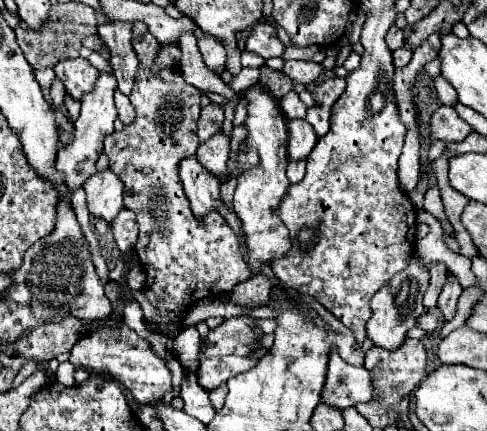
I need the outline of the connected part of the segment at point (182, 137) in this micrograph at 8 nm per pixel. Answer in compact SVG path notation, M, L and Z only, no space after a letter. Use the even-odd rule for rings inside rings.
M134 23L132 39L132 47L138 59L142 61L136 73L136 83L130 93L130 103L136 109L136 119L134 123L124 125L122 131L114 131L108 135L108 139L104 141L104 153L110 157L110 169L124 181L124 207L132 209L138 217L140 237L136 243L136 253L146 271L146 297L154 307L162 311L166 319L178 317L178 323L182 325L182 317L196 301L232 291L240 281L248 279L250 271L242 261L234 231L220 217L220 213L212 211L206 213L202 219L198 219L192 213L178 175L178 161L182 161L188 155L194 155L200 145L196 135L196 121L200 115L200 91L188 85L178 69L166 69L162 71L162 77L154 77L150 73L160 43L148 33L144 23Z

